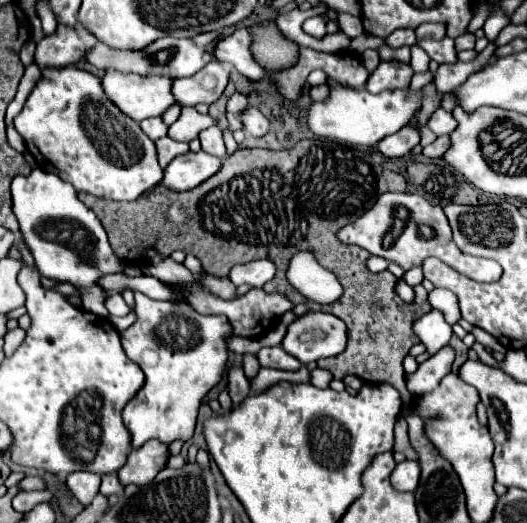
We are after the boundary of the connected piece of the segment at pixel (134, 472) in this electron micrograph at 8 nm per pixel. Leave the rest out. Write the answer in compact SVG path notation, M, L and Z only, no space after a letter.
M147 440L129 452L127 464L117 472L123 486L149 484L167 464L169 448L161 440Z

